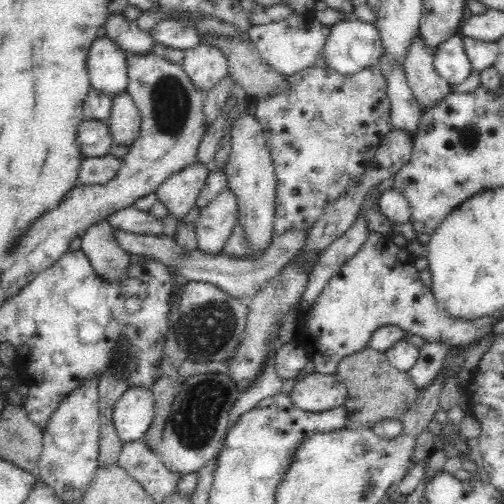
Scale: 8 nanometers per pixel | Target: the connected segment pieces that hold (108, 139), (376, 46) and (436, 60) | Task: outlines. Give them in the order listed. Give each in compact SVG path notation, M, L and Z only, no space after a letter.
M85 119L78 128L77 145L84 157L104 156L113 143L109 127L102 120Z
M352 18L337 22L331 26L325 40L322 58L326 65L342 75L352 75L364 68L376 66L378 58L384 51L381 34L375 23L364 22L358 18Z
M460 34L449 36L438 44L436 52L433 52L433 66L449 86L462 83L472 74Z

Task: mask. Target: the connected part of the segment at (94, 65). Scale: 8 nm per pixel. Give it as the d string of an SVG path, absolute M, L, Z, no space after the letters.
M107 34L96 37L90 45L86 71L91 87L110 98L127 88L125 52Z

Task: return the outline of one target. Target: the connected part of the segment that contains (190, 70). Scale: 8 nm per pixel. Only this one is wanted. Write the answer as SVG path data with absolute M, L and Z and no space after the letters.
M200 43L184 51L180 66L198 92L206 95L227 77L227 62L218 49Z

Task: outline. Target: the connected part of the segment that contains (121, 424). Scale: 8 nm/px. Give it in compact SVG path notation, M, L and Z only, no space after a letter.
M129 384L112 407L112 424L124 442L138 441L154 418L155 398L151 387Z

